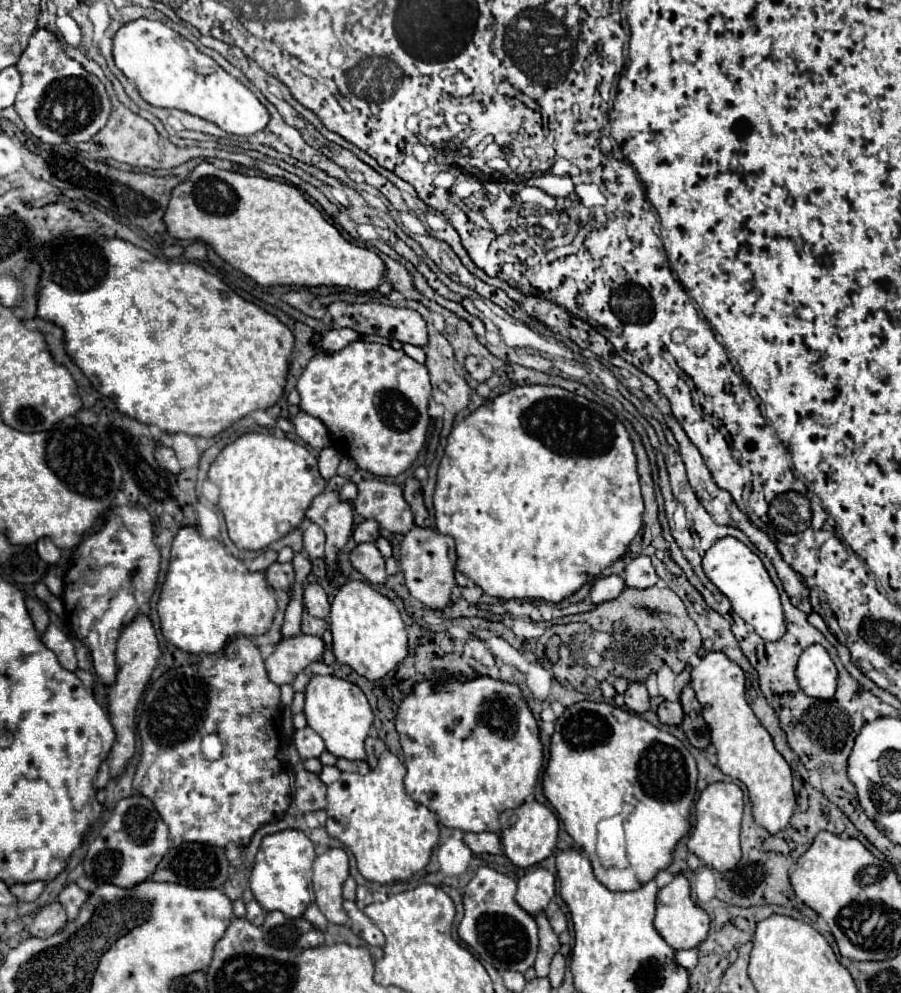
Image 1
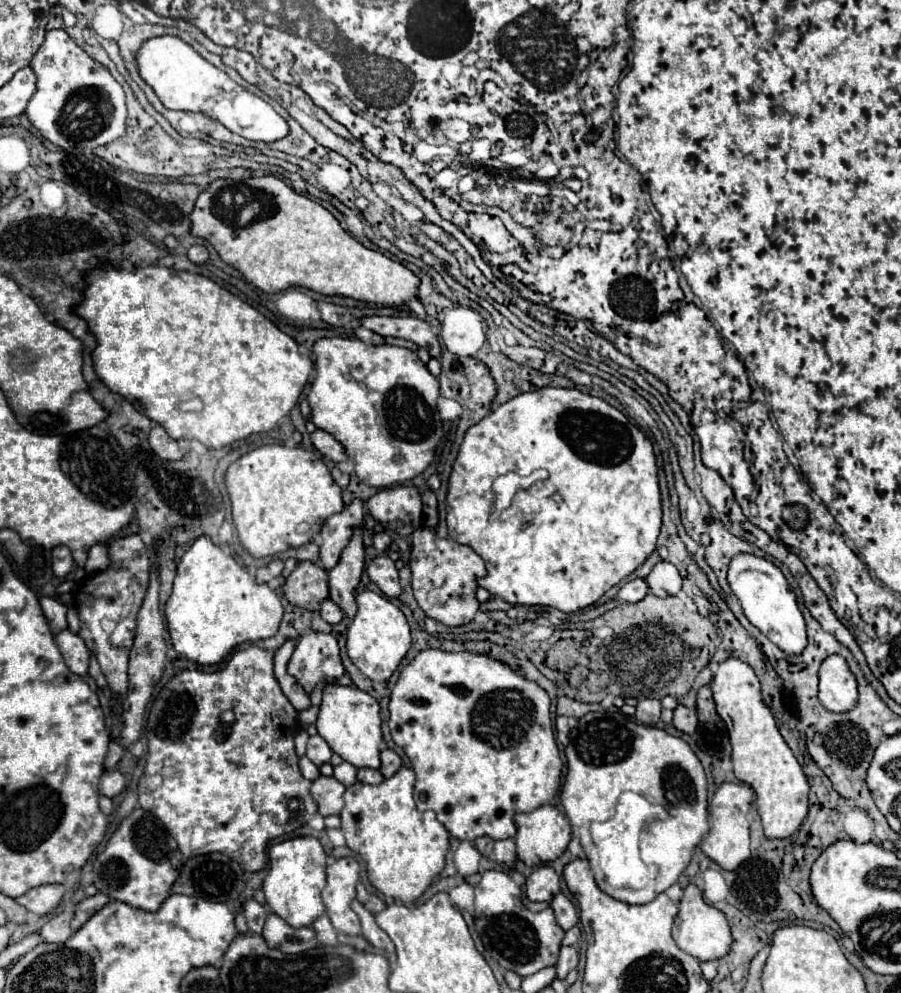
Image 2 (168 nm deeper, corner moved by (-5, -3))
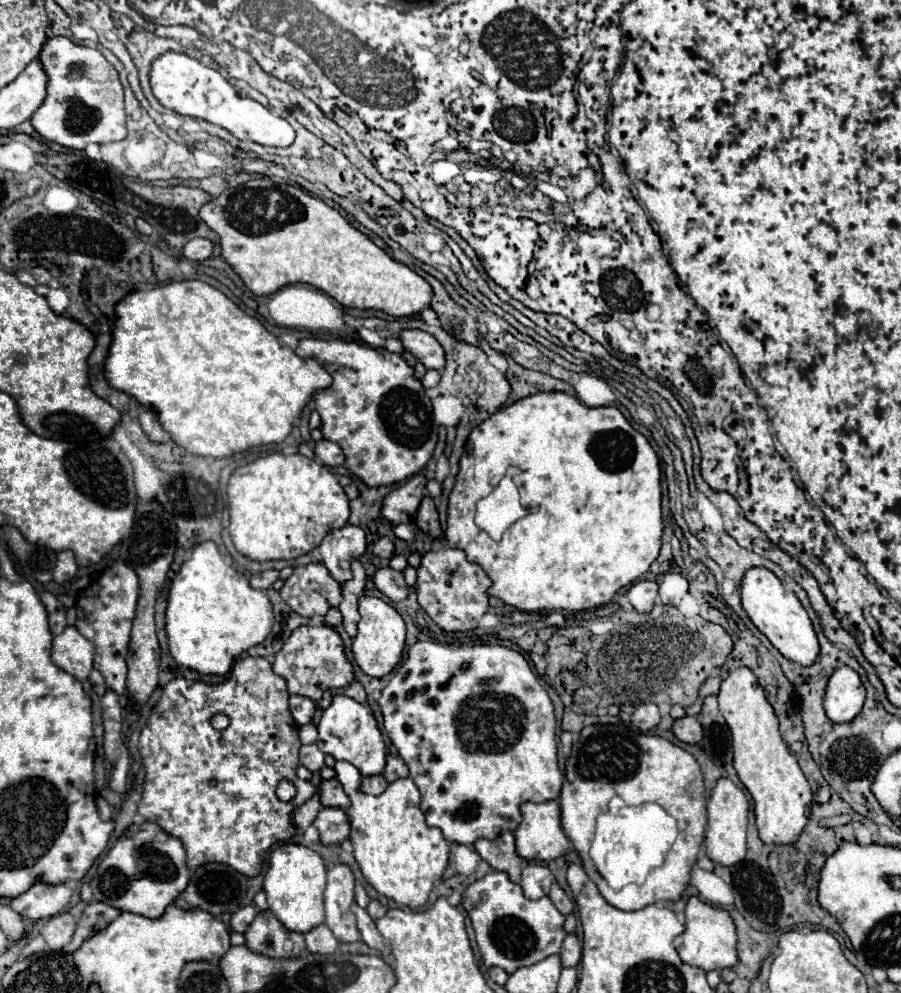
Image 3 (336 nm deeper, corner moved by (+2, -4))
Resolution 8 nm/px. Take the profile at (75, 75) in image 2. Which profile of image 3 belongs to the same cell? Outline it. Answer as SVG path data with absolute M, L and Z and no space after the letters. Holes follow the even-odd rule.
M54 36L42 46L38 62L48 76L48 86L46 98L30 122L42 138L72 150L82 150L90 142L102 144L126 136L124 90L118 72L98 50L78 46L64 36Z

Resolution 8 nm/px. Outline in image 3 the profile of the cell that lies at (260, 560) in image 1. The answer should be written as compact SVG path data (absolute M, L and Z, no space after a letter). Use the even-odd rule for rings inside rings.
M264 570L264 572L258 572L250 578L250 586L256 588L256 590L266 590L274 584L274 580L280 576L278 570Z

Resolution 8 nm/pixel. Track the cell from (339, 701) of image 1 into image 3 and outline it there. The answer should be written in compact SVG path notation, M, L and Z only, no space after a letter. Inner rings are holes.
M334 694L332 704L322 712L318 722L318 748L336 760L354 764L362 776L382 774L386 764L386 744L378 730L376 718L366 704L360 704L344 694Z

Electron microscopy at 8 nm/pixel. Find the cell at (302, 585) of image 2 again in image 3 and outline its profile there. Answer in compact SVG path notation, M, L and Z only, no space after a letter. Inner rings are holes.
M324 564L296 566L280 590L282 600L300 616L324 616L328 608L340 604L340 584L332 580Z

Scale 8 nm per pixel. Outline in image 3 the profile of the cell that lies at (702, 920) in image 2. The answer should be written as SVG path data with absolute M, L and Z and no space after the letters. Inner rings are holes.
M690 896L686 910L684 910L684 918L686 918L684 922L686 930L680 936L676 936L674 946L686 964L702 968L706 972L722 970L722 968L736 964L736 928L726 910L710 906L698 900L696 896Z

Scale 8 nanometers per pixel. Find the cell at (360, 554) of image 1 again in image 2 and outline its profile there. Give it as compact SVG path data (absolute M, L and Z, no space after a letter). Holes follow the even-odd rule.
M375 557L367 565L367 575L387 597L399 597L403 593L399 585L399 571L389 557Z

